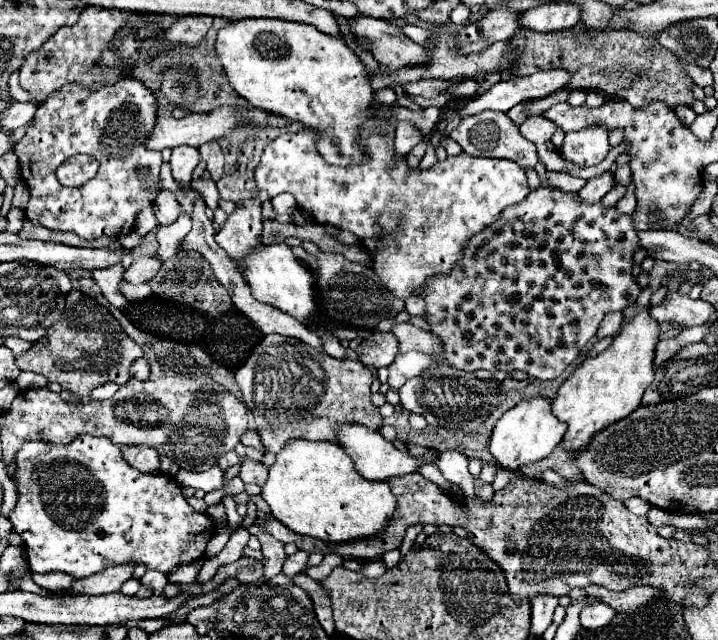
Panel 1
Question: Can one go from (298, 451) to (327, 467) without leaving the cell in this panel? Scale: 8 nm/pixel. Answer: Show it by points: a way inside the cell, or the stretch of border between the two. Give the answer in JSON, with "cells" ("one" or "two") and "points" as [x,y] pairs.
{"cells":"one","points":[[315,455]]}

